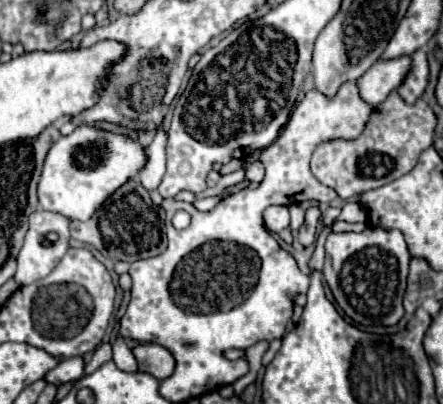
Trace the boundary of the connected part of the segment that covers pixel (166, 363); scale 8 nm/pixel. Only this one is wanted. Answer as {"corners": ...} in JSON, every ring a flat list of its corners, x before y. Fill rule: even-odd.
{"corners":[[156,343,138,345,132,349,132,353,138,361,138,369,142,373,154,375,158,381,170,377,174,371,174,357,162,345,156,345]]}

